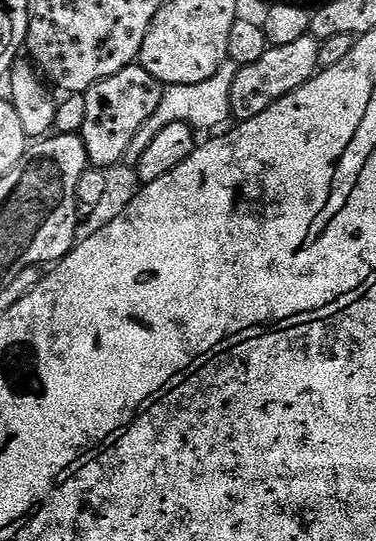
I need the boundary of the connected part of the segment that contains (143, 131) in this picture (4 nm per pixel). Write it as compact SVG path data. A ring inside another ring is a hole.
M227 61L223 63L222 68L215 75L208 77L208 81L196 85L167 86L163 90L162 100L156 113L152 113L152 117L148 117L148 121L144 121L144 125L140 125L140 133L136 133L136 137L132 137L132 145L128 145L125 162L130 165L137 164L138 159L144 157L144 149L148 149L148 145L152 145L156 133L161 133L167 125L188 121L190 126L199 132L206 131L209 127L219 126L218 128L221 128L223 126L221 123L225 119L231 118L232 81L236 77L238 69L238 64Z

